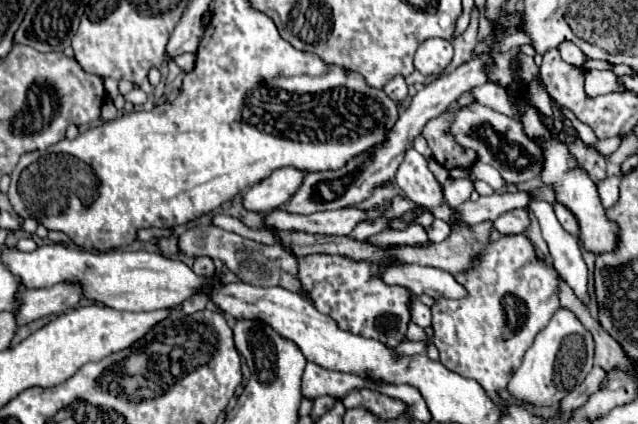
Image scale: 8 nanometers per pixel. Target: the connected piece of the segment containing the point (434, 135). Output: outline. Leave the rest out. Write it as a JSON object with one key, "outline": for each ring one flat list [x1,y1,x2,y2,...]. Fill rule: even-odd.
{"outline":[[465,92,465,94,461,94,461,98,457,98,457,102,449,110,445,110,445,114,439,114,437,118,433,118,425,124,423,136,427,138,427,144,433,150,433,158,447,170,453,170,457,166,471,168,477,162,477,152,465,150,463,146,457,146,453,134,449,134,455,112,473,104,473,102,475,102,473,94]]}

